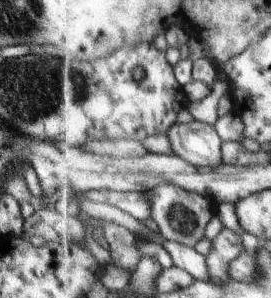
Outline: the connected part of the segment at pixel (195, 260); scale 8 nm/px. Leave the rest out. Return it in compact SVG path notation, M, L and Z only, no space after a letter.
M161 233L160 235L163 237L161 245L165 247L169 252L169 254L173 257L173 262L177 267L183 268L184 270L190 272L192 276L195 276L196 280L204 280L206 282L212 281L212 278L210 278L210 267L208 264L207 256L200 254L200 252L198 252L196 248L192 248L191 246L186 246L181 242L174 242L165 239L165 237Z

